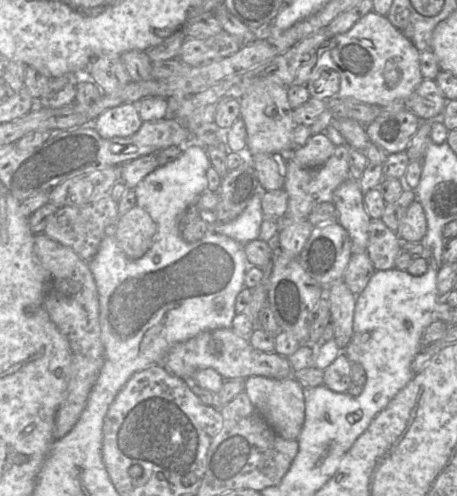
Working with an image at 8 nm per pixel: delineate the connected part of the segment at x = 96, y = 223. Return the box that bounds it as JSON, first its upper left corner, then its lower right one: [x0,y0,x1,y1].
[43,195,120,262]

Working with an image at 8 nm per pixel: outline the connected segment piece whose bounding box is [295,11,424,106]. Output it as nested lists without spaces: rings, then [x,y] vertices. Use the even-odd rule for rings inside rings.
[[[371,11],[349,31],[330,37],[314,49],[297,71],[295,83],[306,85],[318,71],[333,69],[340,75],[337,96],[386,106],[396,99],[407,99],[424,77],[420,68],[420,51],[388,19]]]

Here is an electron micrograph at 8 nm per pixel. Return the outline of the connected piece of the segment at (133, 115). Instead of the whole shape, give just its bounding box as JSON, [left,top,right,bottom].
[88,103,142,139]

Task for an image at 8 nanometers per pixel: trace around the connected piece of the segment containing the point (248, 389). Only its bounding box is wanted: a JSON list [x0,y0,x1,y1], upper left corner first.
[244,376,305,440]

